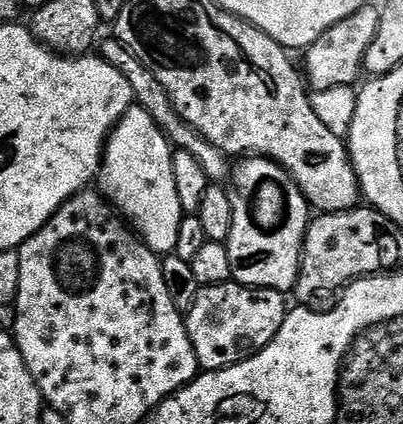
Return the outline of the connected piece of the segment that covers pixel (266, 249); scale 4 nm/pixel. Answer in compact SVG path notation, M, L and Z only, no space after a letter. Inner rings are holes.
M247 156L232 169L232 227L224 242L230 260L230 276L237 284L251 285L254 289L275 289L287 295L295 292L298 274L302 268L302 244L310 228L310 202L282 166L269 157Z

